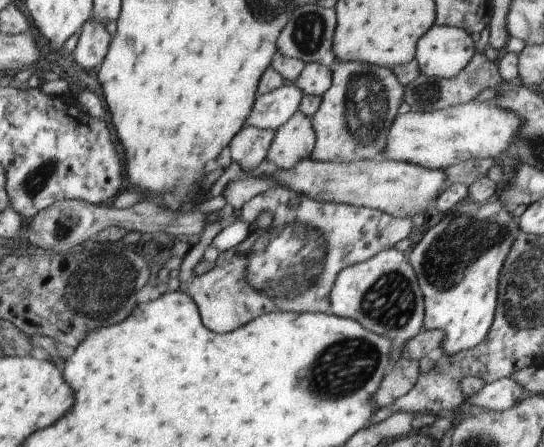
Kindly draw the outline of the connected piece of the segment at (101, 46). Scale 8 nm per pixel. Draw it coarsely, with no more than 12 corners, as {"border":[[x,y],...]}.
{"border":[[89,16],[73,53],[84,69],[100,66],[111,35]]}

